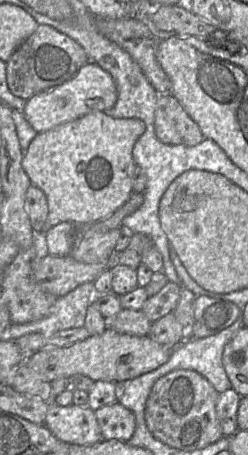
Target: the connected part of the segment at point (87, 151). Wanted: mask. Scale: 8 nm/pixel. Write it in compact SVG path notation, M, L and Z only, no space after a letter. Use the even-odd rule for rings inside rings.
M93 111L90 112L76 120L58 125L50 130L44 131L44 132L40 132L38 133L34 139L32 140L32 142L30 143L30 145L28 146L25 154L22 157L22 167L25 171L25 173L27 174L27 176L30 179L31 184L35 185L36 187L40 188L47 199L47 204L48 204L48 216L45 222L45 226L43 228L43 232L37 232L37 233L46 233L46 231L48 231L51 227L53 227L54 225L56 225L59 222L71 222L74 225L83 225L83 224L87 224L87 223L92 223L104 218L107 218L108 216L112 215L118 208L120 208L130 197L130 195L132 194L133 190L132 190L132 178L133 178L133 174L136 168L136 164L133 160L133 156L132 156L132 149L134 147L134 144L136 143L137 139L141 136L141 134L144 132L144 123L140 120L140 119L136 119L136 118L114 118L111 117L109 115L107 115L105 112L103 111Z

